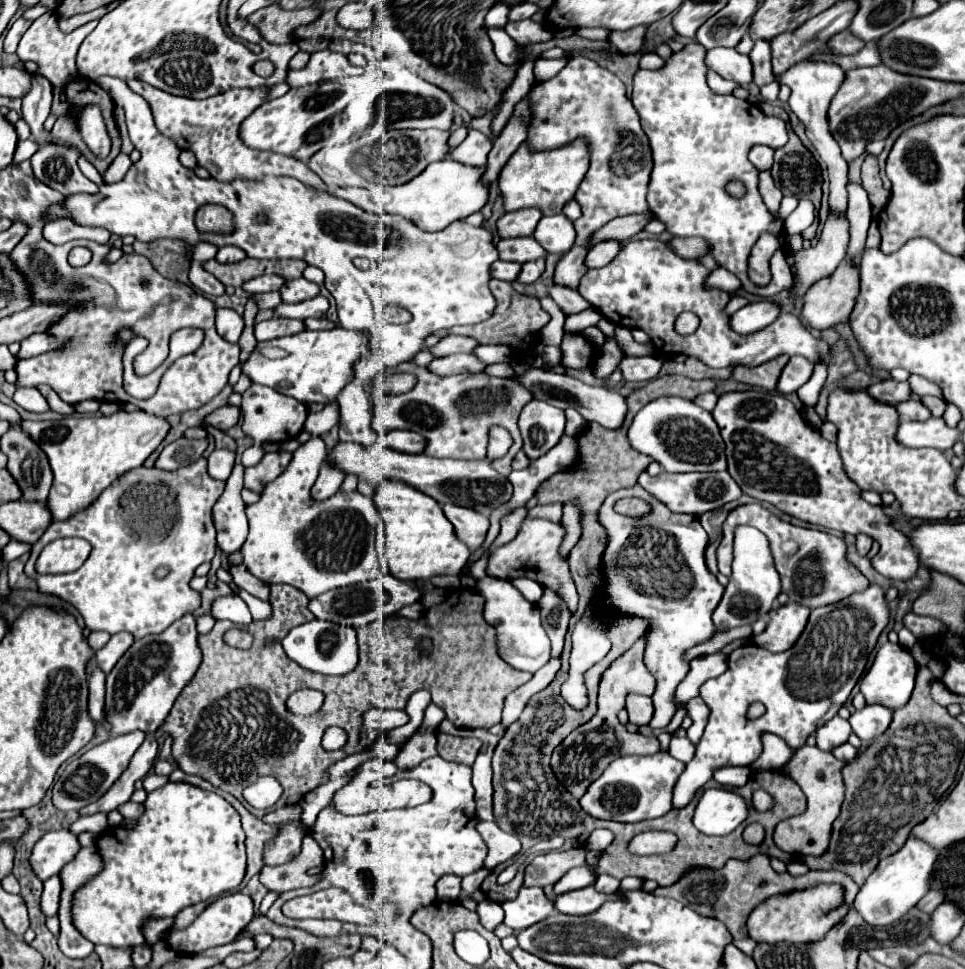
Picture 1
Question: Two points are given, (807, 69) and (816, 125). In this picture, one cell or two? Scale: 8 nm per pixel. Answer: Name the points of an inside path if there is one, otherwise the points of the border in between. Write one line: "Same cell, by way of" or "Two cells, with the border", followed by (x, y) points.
Same cell, by way of (812, 97)

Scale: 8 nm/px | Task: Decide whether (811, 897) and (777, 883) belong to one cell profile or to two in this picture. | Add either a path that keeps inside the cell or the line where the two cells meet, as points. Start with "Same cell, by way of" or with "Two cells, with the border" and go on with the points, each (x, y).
Two cells, with the border (760, 905), (769, 897), (783, 894), (784, 892), (803, 890), (816, 884), (832, 884), (834, 882)

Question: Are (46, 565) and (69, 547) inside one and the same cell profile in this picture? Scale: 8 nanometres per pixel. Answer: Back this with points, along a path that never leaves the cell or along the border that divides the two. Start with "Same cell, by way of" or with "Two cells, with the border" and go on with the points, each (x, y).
Same cell, by way of (56, 557)

